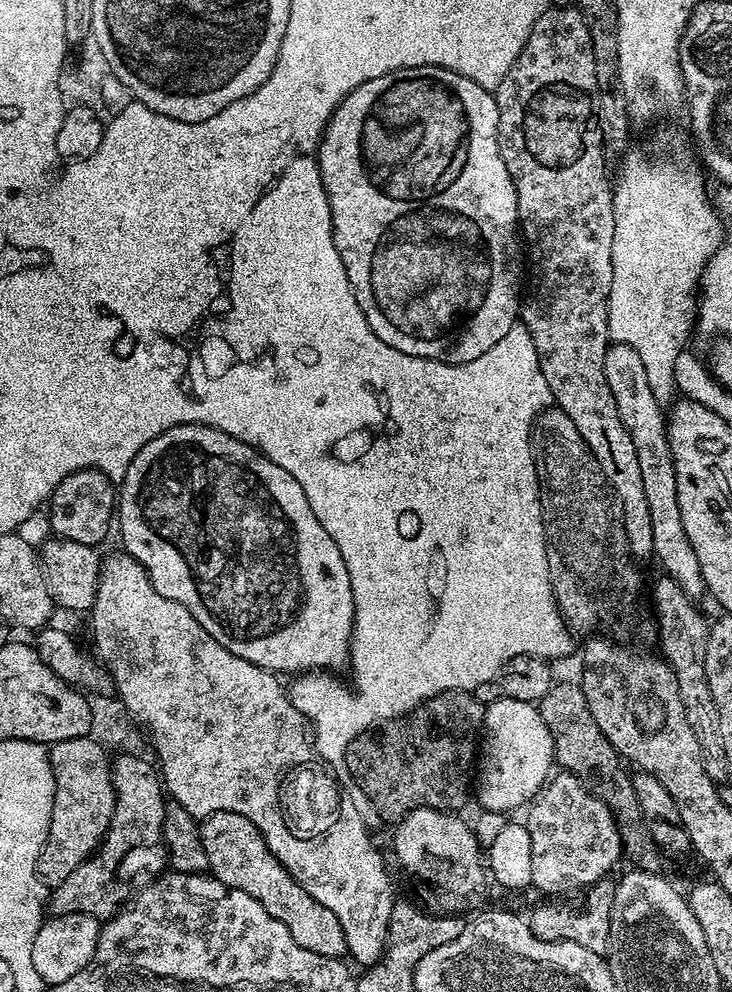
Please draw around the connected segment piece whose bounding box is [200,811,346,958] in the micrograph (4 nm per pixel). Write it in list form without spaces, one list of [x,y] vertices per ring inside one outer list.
[[[215,812],[203,817],[200,824],[202,846],[206,846],[206,858],[211,875],[234,890],[243,890],[254,898],[274,918],[281,920],[290,930],[290,938],[298,942],[298,946],[309,948],[323,956],[340,958],[345,955],[344,931],[334,914],[326,910],[290,875],[266,846],[262,834],[242,814]]]

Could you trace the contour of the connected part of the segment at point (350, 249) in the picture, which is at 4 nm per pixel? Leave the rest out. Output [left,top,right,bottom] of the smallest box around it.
[318,66,522,364]

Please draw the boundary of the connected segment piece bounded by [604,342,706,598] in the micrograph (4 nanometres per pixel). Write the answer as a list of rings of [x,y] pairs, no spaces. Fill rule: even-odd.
[[[609,343],[604,369],[606,382],[610,382],[610,394],[614,394],[614,406],[618,406],[618,418],[622,418],[622,426],[626,426],[626,434],[630,434],[630,442],[634,442],[638,456],[642,491],[646,494],[646,506],[650,508],[655,559],[660,559],[661,566],[668,571],[665,572],[667,579],[673,580],[688,596],[703,597],[706,589],[702,566],[698,566],[694,546],[690,546],[690,538],[686,538],[686,530],[682,530],[682,510],[678,510],[678,482],[674,474],[674,458],[670,454],[665,411],[655,402],[642,359],[630,346]]]

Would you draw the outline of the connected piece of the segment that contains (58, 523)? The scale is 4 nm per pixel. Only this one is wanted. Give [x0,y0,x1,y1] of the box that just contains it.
[50,468,118,546]

